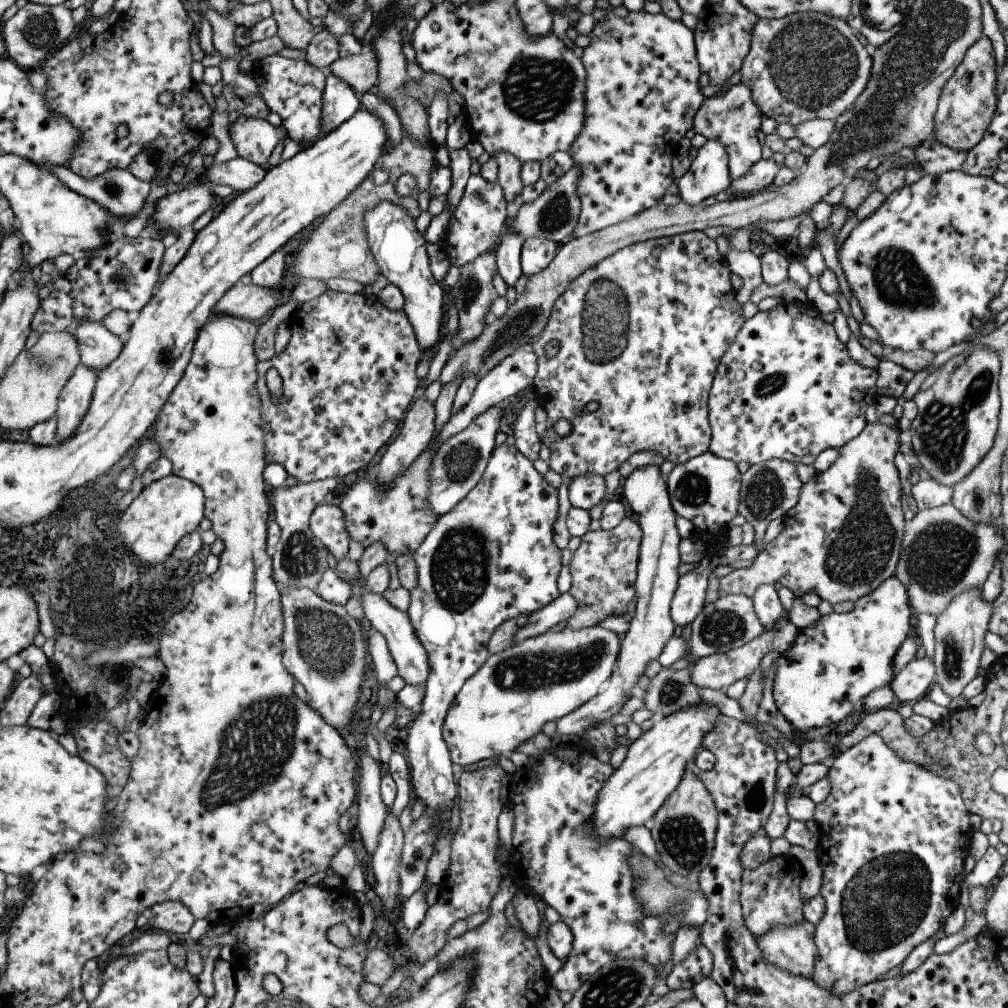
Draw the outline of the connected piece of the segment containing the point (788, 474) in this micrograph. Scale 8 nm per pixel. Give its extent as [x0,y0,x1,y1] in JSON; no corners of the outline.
[737,458,801,543]

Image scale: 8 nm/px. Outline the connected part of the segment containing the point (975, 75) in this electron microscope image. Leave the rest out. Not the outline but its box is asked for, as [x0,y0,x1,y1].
[932,34,995,151]

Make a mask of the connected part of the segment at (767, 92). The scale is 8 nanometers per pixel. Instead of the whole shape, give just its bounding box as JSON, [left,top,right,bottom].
[739,11,872,126]

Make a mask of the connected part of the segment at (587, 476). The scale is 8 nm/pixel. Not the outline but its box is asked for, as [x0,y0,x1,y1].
[566,472,606,511]

